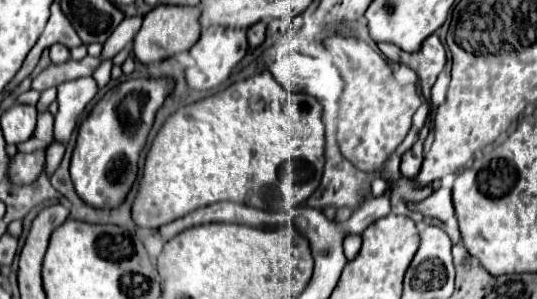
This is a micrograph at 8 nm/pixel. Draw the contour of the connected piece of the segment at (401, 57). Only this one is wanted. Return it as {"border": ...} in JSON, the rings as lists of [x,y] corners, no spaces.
{"border":[[[436,34],[428,36],[424,40],[422,48],[414,54],[402,52],[392,44],[380,44],[380,50],[388,60],[406,64],[408,68],[412,68],[418,74],[422,94],[430,103],[432,84],[436,82],[438,74],[444,70],[444,64],[446,64],[446,50],[444,50],[442,42],[438,40],[438,36]]]}

